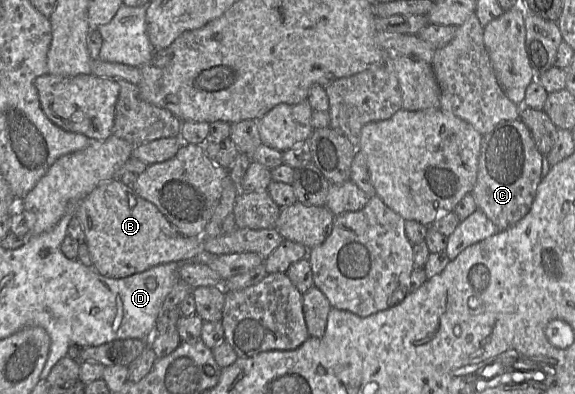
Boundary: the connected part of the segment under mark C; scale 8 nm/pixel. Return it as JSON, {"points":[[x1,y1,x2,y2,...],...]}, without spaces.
{"points":[[520,119,500,122,483,135,472,194,477,207,499,231,514,226,528,214,542,178,542,154]]}

